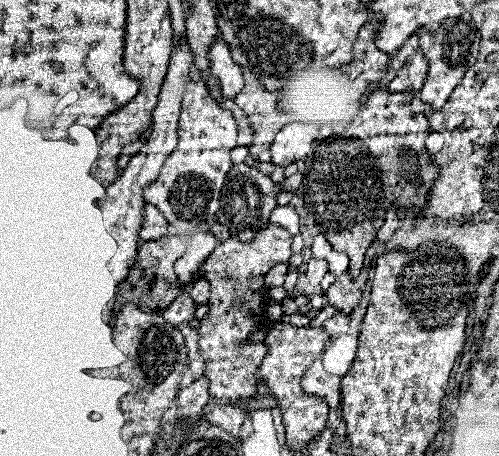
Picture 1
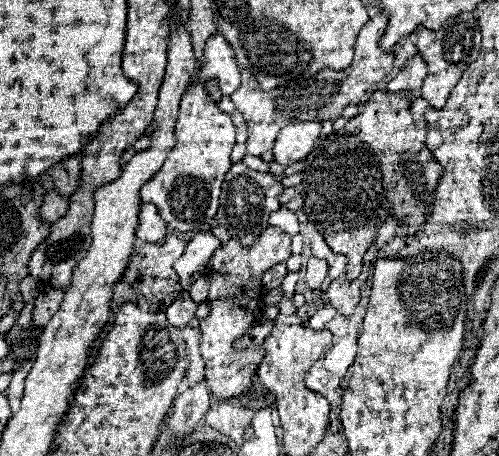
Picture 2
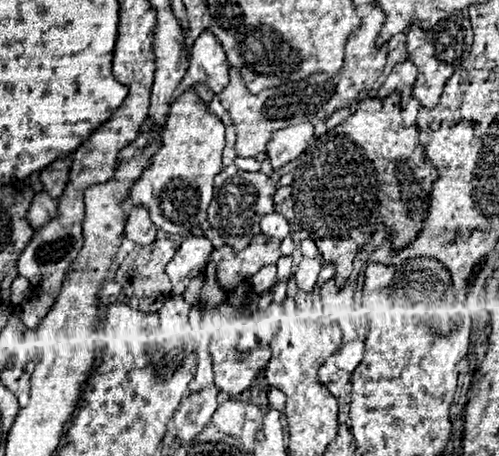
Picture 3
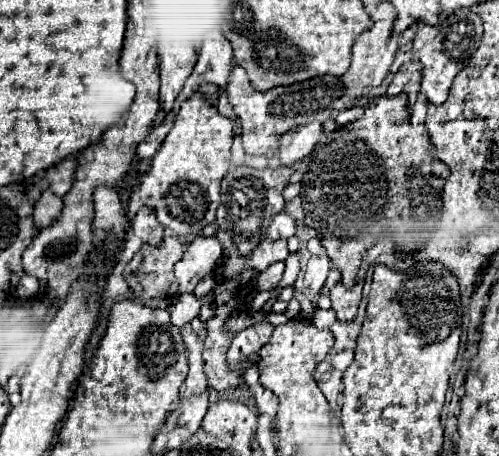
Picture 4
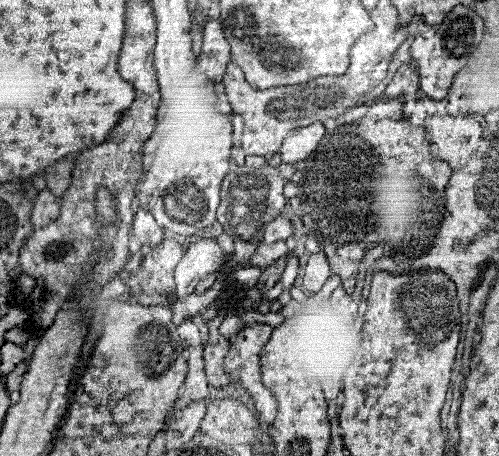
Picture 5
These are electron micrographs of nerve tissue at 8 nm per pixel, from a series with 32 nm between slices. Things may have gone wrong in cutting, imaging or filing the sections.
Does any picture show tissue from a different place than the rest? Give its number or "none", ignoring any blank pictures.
none

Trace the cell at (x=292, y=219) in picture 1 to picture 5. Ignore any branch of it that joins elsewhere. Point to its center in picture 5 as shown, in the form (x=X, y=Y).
(x=281, y=228)

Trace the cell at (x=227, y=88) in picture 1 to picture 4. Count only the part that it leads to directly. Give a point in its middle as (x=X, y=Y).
(x=214, y=65)

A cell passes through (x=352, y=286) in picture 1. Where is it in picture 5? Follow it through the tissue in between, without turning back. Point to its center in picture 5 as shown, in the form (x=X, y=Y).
(x=345, y=306)

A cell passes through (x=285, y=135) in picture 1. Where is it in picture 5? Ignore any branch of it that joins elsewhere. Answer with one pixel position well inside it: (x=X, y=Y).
(x=301, y=144)

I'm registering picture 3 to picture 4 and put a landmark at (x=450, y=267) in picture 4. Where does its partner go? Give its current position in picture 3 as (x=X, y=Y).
(x=442, y=269)

